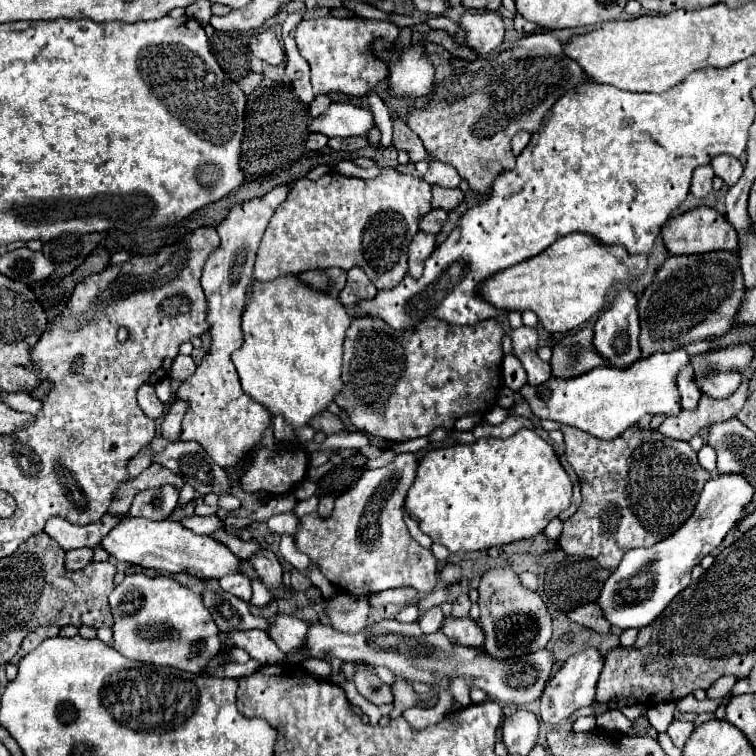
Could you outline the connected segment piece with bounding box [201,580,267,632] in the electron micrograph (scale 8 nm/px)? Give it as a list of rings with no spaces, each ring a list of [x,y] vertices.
[[[203,580],[203,604],[207,604],[213,620],[221,632],[233,630],[251,630],[251,628],[267,628],[265,618],[257,618],[249,612],[247,602],[239,600],[237,596],[221,590],[217,580]]]

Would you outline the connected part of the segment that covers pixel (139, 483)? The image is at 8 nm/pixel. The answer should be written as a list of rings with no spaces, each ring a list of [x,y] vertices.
[[[151,464],[147,470],[143,470],[133,480],[133,486],[139,492],[149,490],[149,488],[155,488],[159,484],[175,484],[177,488],[183,488],[183,480],[179,480],[171,470],[167,470],[165,466],[159,466],[159,464]]]

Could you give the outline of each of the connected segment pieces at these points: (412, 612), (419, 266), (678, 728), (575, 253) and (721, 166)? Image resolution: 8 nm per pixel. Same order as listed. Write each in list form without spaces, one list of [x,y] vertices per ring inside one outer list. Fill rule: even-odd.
[[[409,604],[405,606],[399,614],[397,614],[397,620],[399,622],[415,622],[419,618],[419,608],[415,604]]]
[[[419,230],[409,246],[409,274],[411,276],[423,274],[423,262],[431,256],[433,250],[435,250],[435,236]]]
[[[671,722],[667,734],[669,734],[671,742],[673,742],[677,748],[683,748],[685,742],[687,742],[687,738],[689,738],[689,734],[693,732],[693,728],[695,728],[693,722]]]
[[[573,232],[559,238],[539,256],[533,256],[485,280],[481,294],[495,304],[495,308],[519,312],[527,308],[533,310],[547,332],[569,332],[603,308],[611,286],[635,282],[643,276],[645,268],[647,258],[643,254],[631,256],[625,248],[599,244],[593,236]]]
[[[715,156],[715,160],[711,160],[711,166],[715,170],[715,174],[727,184],[727,186],[733,186],[741,174],[743,174],[743,164],[741,160],[735,160],[733,156]]]

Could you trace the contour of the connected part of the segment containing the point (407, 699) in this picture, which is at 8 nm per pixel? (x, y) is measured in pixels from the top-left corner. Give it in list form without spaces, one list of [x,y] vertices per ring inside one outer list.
[[[395,677],[395,682],[391,690],[394,696],[394,708],[389,716],[390,719],[395,719],[402,714],[404,710],[413,707],[415,702],[417,702],[418,696],[415,695],[411,683],[399,677]]]

